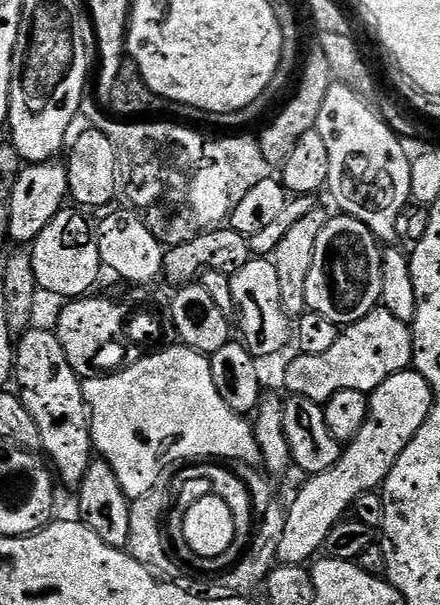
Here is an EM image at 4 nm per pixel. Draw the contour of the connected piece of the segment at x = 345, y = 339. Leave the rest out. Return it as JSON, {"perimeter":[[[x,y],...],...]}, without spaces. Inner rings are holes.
{"perimeter":[[[377,308],[353,326],[343,327],[328,351],[318,352],[318,356],[297,353],[295,357],[284,374],[289,395],[298,394],[321,404],[328,402],[334,392],[357,390],[371,395],[387,378],[412,366],[412,332],[409,323]]]}

